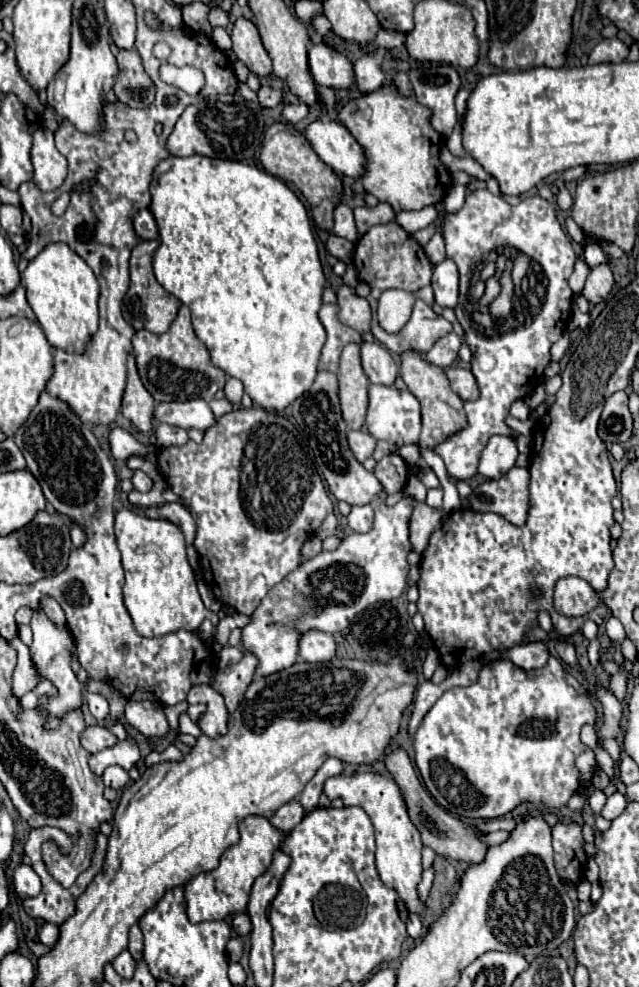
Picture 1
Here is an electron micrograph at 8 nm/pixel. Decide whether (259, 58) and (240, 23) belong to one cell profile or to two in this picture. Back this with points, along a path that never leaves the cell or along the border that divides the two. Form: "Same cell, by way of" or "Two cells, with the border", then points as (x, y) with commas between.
Same cell, by way of (251, 43)

